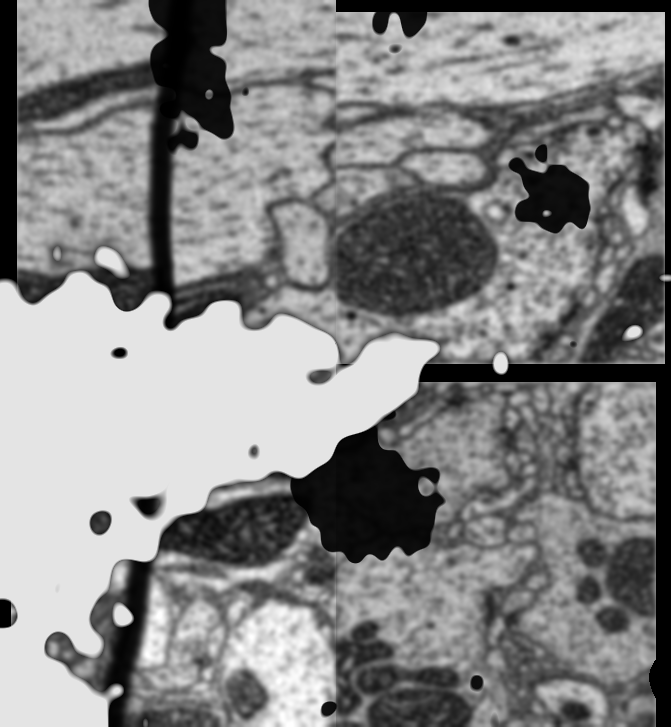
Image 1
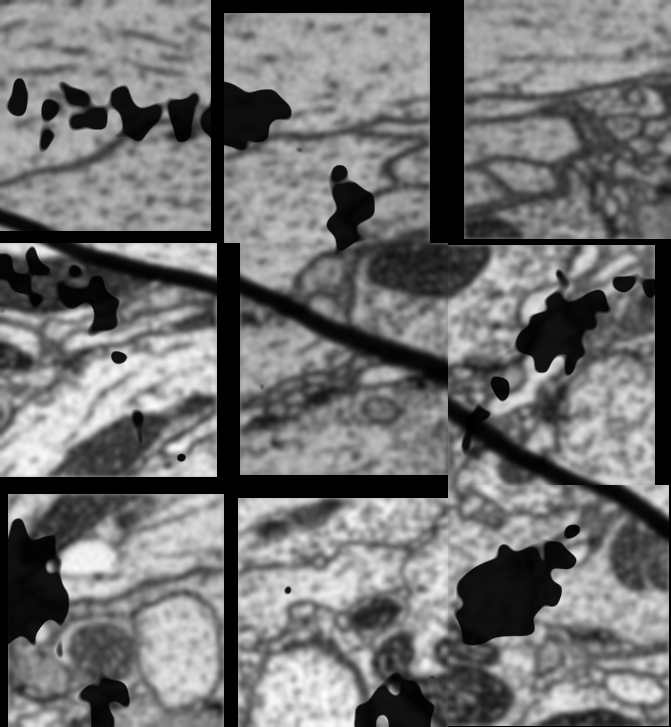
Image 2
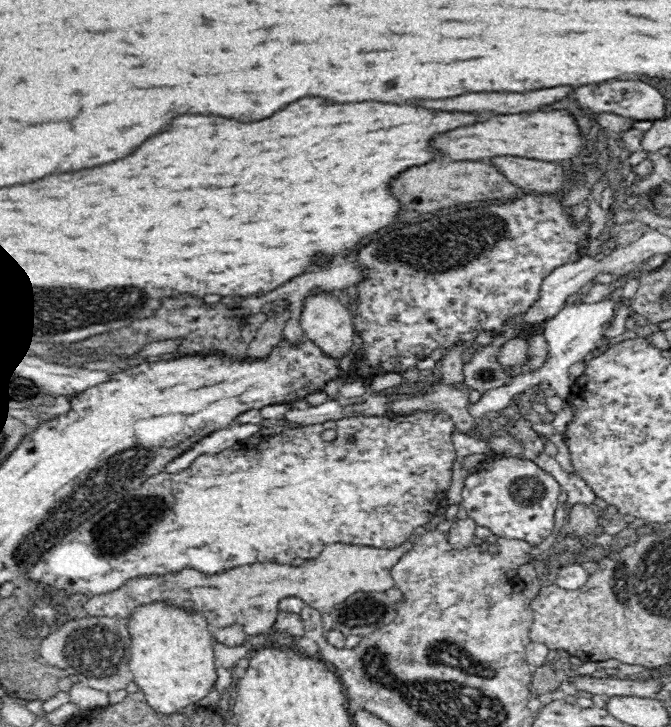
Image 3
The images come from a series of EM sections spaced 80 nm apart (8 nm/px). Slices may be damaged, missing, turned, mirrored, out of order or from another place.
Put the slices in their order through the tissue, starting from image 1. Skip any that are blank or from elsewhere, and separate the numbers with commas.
1, 2, 3

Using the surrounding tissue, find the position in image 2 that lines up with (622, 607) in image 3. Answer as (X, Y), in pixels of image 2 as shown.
(630, 583)

